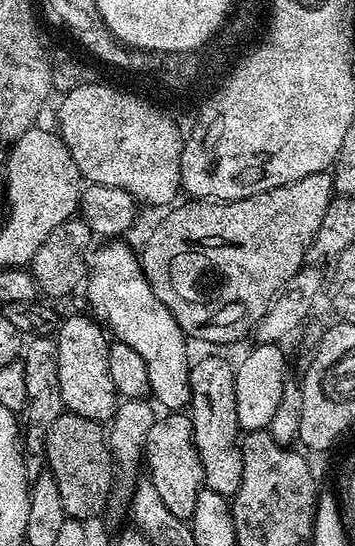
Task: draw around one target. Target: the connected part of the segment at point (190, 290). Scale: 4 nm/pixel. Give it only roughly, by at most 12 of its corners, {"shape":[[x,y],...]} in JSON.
{"shape":[[325,172],[185,201],[139,251],[189,339],[255,331],[305,265]]}

